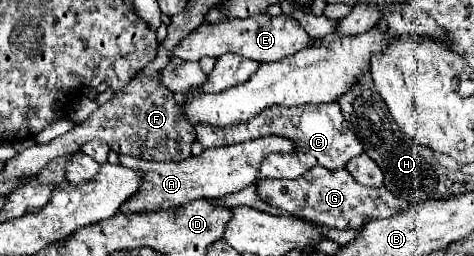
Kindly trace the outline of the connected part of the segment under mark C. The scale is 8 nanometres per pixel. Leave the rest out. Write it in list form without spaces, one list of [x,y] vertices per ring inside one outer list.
[[[337,101],[323,103],[323,105],[301,105],[301,107],[269,107],[269,111],[263,111],[261,115],[255,115],[253,119],[249,119],[249,123],[239,123],[237,127],[201,127],[201,123],[197,123],[195,131],[197,131],[197,141],[205,149],[259,139],[265,135],[279,135],[279,137],[291,139],[295,143],[293,153],[289,155],[273,153],[261,161],[259,173],[265,179],[279,179],[279,177],[297,179],[315,165],[321,165],[327,169],[343,169],[349,159],[363,153],[361,143],[347,129],[347,123],[341,115]]]

